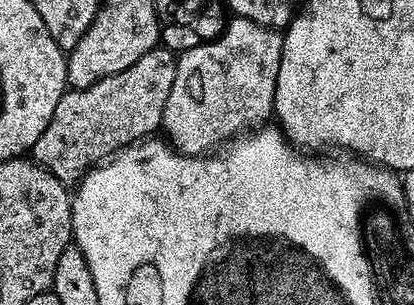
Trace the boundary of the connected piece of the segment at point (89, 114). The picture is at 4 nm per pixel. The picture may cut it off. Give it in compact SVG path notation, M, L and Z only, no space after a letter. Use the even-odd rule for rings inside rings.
M156 47L141 55L141 59L133 63L133 67L125 67L125 71L102 77L100 81L95 81L84 89L68 88L67 92L61 95L61 103L57 103L57 111L53 111L53 119L49 119L49 127L45 127L45 131L41 131L41 139L33 143L30 156L35 164L47 169L58 181L75 183L87 170L108 160L120 149L150 138L154 134L151 132L162 126L165 99L169 99L169 91L173 91L176 60L176 54Z

